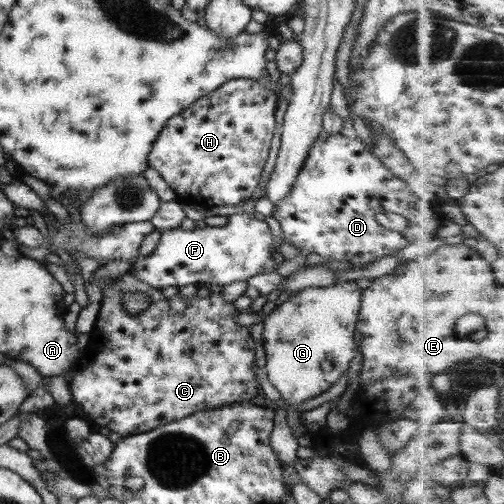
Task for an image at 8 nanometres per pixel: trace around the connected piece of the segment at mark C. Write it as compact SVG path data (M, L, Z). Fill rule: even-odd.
M130 274L112 280L105 288L101 308L97 312L93 328L89 332L89 343L67 374L71 402L79 404L81 410L97 426L105 426L122 437L147 432L162 424L184 419L194 412L219 408L237 401L253 402L251 398L260 393L259 383L251 366L255 366L254 343L250 327L239 326L234 317L239 314L233 302L226 303L220 292L208 297L181 297L173 295L164 299L161 290L151 288ZM122 292L142 292L148 298L149 306L139 314L127 314L121 308Z

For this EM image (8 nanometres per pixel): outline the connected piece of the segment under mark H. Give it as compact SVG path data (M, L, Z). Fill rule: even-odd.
M253 79L227 80L219 88L193 101L176 116L171 116L157 132L150 144L146 159L148 165L166 182L174 194L193 206L235 206L252 198L259 184L263 164L275 128L275 95L259 86Z

